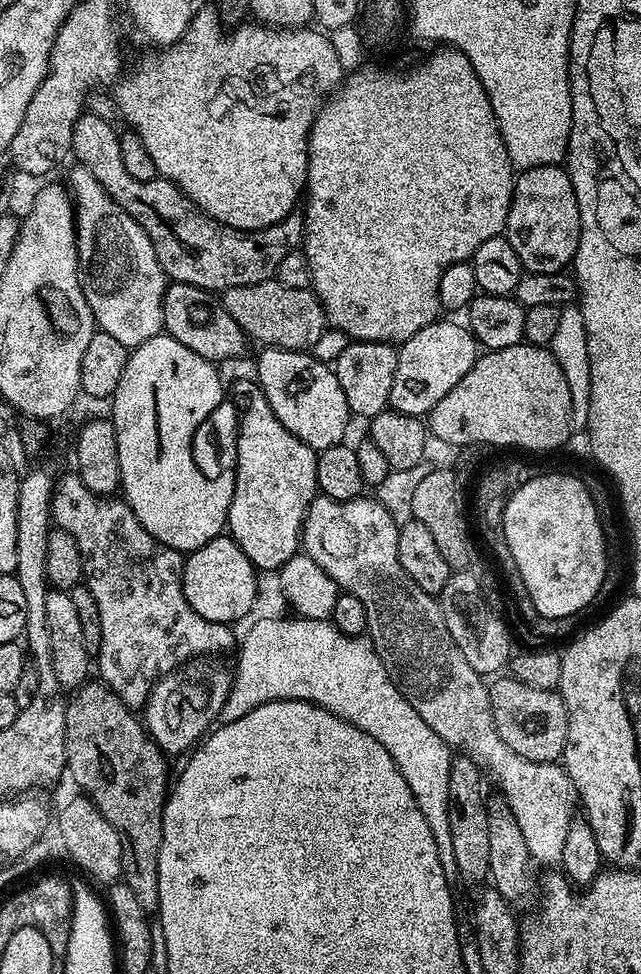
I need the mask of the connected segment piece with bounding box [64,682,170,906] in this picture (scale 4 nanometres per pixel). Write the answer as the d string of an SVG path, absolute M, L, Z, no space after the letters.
M85 682L75 689L76 696L66 704L66 765L67 775L81 788L100 813L114 826L122 842L122 880L138 894L145 905L156 904L158 890L158 854L162 850L162 818L164 802L170 791L169 757L152 741L137 713L123 704L103 682Z

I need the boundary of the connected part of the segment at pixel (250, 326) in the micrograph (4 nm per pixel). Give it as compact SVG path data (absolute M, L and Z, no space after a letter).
M279 279L263 280L250 286L228 288L222 294L224 309L238 322L245 337L261 340L261 345L285 348L291 352L312 350L324 336L324 307L315 292L280 283Z

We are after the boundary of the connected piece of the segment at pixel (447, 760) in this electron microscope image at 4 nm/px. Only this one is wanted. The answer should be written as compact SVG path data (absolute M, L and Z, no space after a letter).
M277 614L272 618L261 620L251 629L250 634L246 634L244 639L239 641L240 662L237 668L234 668L232 689L224 703L223 719L237 720L250 714L250 710L271 700L308 700L328 712L333 712L338 718L358 726L358 730L373 736L379 744L386 746L402 778L406 778L406 786L410 786L410 794L414 794L422 810L422 818L426 818L426 826L430 826L434 834L434 842L438 846L438 862L442 862L446 882L455 885L460 876L458 866L455 864L453 839L450 838L450 825L447 818L453 749L449 748L448 743L442 738L438 738L438 734L434 734L434 730L430 730L430 726L422 722L422 714L418 714L418 710L410 706L407 696L392 681L388 665L382 662L382 658L372 646L371 639L363 635L347 636L345 632L336 628L331 619L287 620L285 616Z

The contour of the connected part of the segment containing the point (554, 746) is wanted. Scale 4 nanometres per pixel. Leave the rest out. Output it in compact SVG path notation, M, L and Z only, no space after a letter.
M511 676L489 685L492 717L499 737L520 757L555 763L564 753L568 715L559 691L536 690Z

